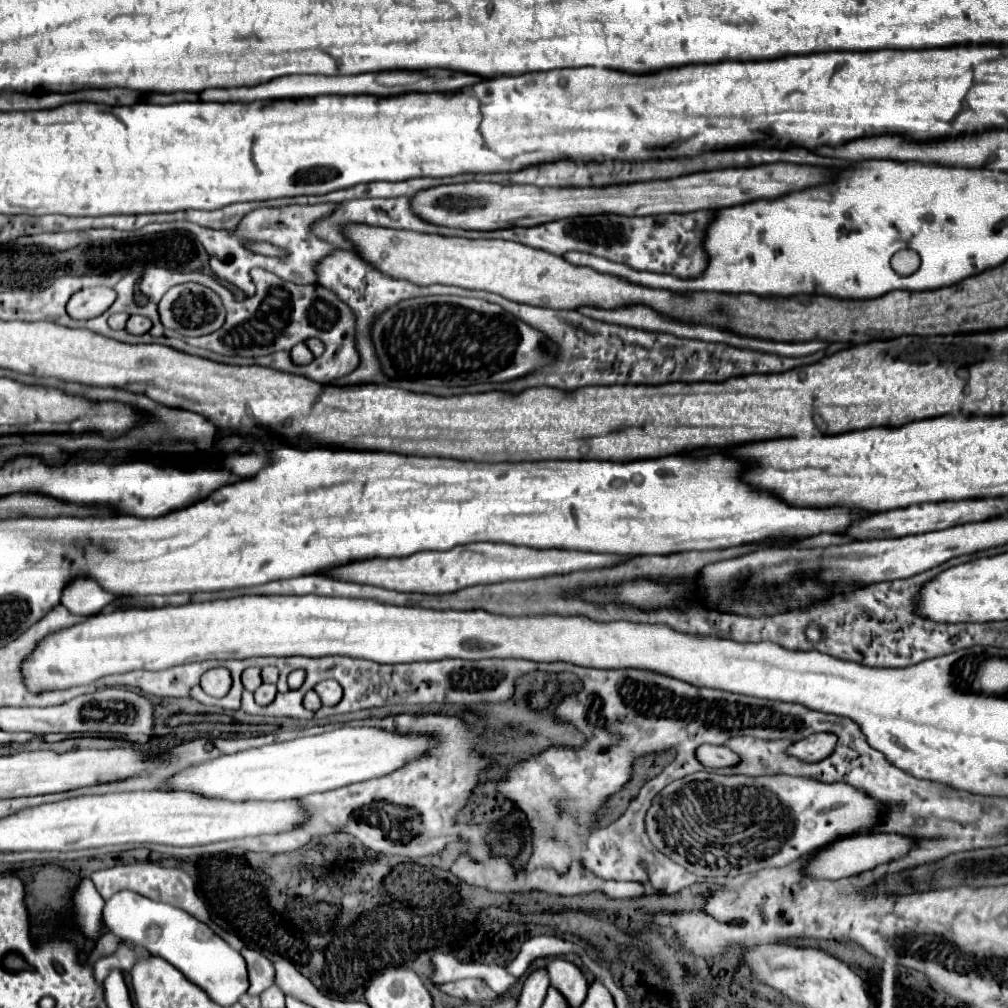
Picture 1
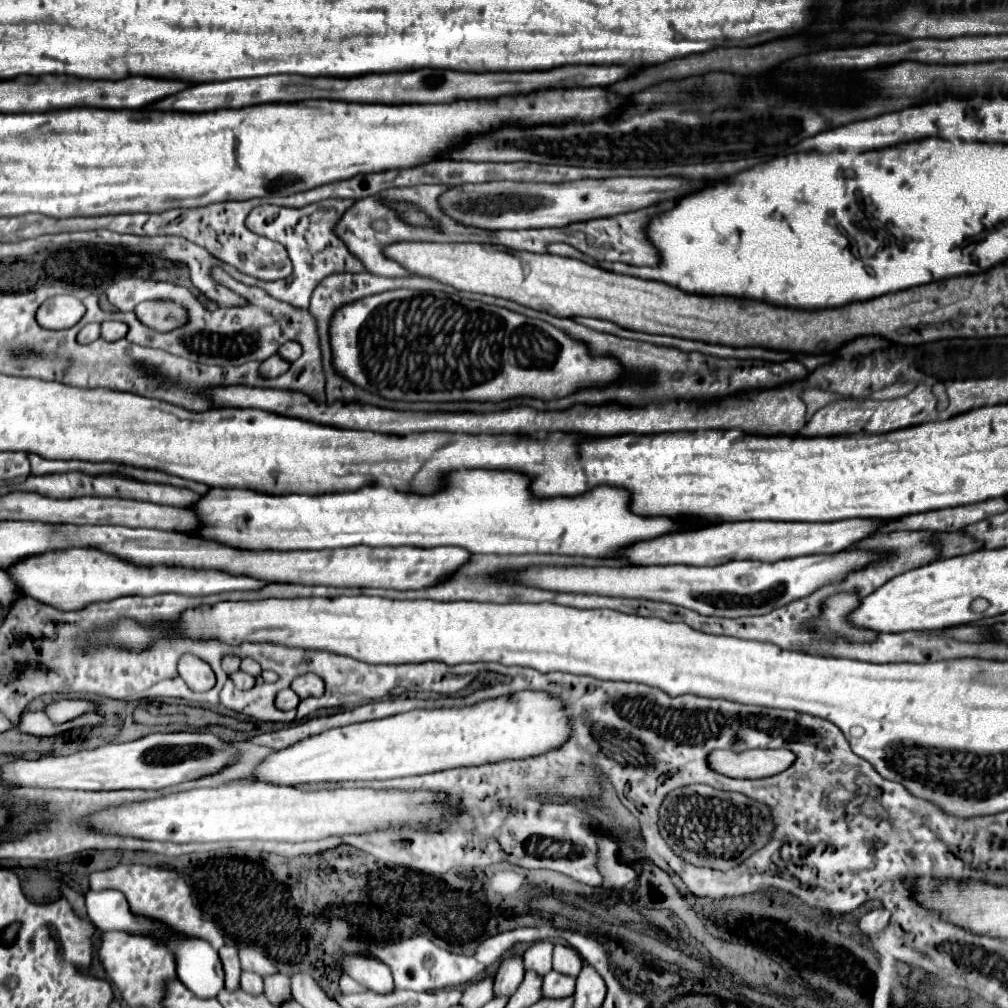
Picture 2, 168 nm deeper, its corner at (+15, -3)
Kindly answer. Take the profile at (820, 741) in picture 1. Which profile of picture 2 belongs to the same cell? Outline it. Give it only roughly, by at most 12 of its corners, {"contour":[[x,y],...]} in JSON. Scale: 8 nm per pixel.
{"contour":[[786,749],[712,751],[714,771],[738,779],[788,769]]}

